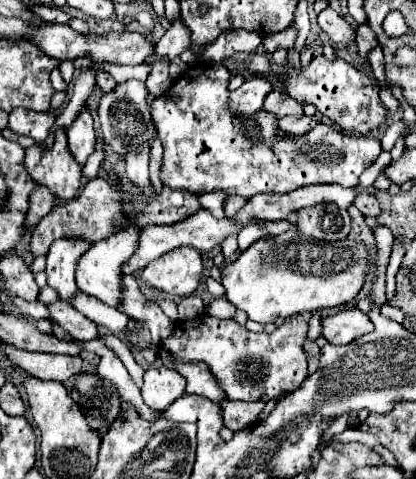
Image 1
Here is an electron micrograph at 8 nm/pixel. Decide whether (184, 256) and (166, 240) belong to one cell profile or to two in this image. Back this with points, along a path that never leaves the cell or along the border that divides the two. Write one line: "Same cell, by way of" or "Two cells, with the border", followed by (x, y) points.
Two cells, with the border (138, 274), (155, 259), (161, 258), (165, 253), (177, 250), (179, 247), (193, 247), (194, 250), (202, 254)

